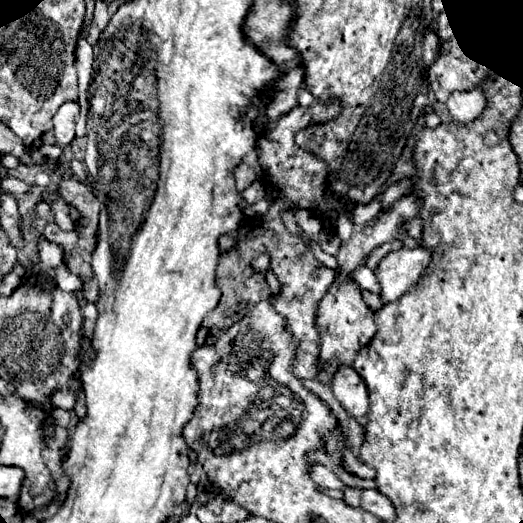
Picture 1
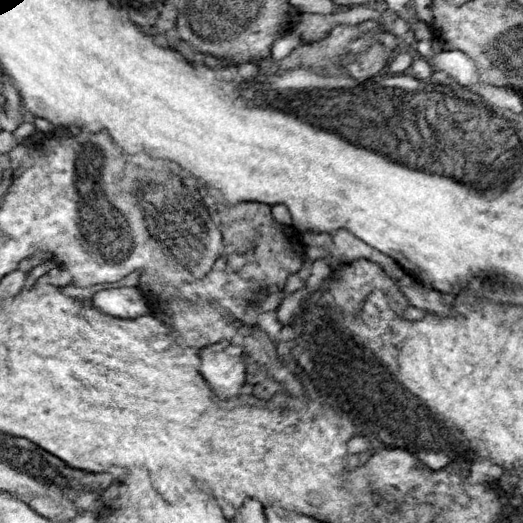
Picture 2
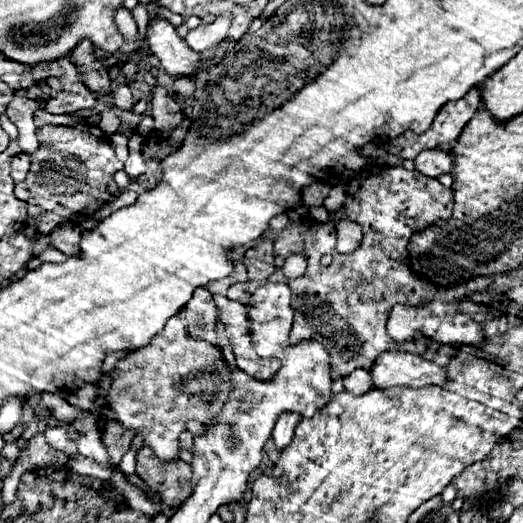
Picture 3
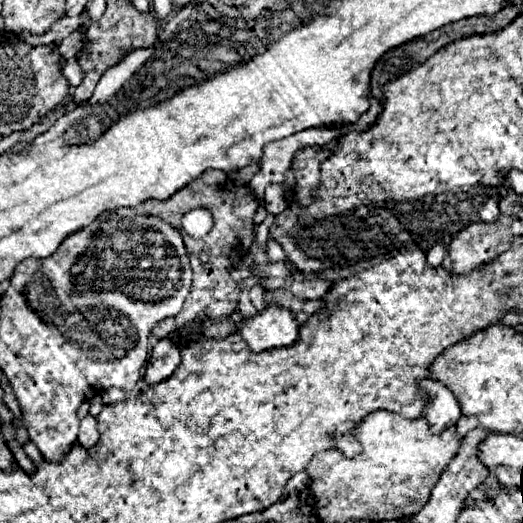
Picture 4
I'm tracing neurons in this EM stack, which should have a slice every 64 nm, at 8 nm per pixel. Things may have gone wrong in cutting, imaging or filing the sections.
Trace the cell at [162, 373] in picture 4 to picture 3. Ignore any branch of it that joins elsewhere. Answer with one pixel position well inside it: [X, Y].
[283, 431]

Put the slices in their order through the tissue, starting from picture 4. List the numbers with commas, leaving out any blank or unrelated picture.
4, 2, 1, 3

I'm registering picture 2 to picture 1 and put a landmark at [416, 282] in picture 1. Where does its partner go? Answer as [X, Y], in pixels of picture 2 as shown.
[210, 391]

